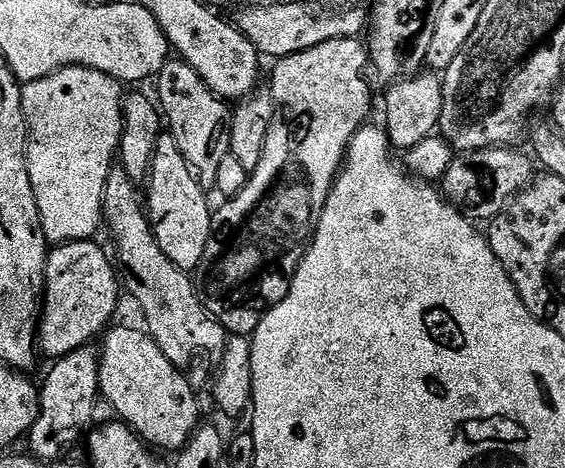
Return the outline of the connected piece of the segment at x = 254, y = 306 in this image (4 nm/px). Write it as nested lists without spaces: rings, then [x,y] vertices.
[[[361,38],[356,39],[333,39],[332,41],[324,41],[324,45],[316,45],[316,49],[308,49],[304,53],[296,53],[295,55],[289,55],[287,59],[279,59],[277,62],[273,64],[274,66],[274,76],[270,79],[270,87],[268,87],[269,94],[274,96],[274,105],[275,105],[275,113],[274,120],[272,121],[272,125],[268,129],[268,137],[264,141],[264,153],[260,153],[260,165],[256,165],[256,169],[252,172],[249,172],[248,178],[246,180],[246,184],[244,185],[244,189],[239,195],[235,195],[233,197],[227,198],[225,200],[226,203],[222,208],[215,210],[213,212],[211,221],[210,221],[210,236],[208,237],[208,245],[204,249],[204,257],[200,261],[200,265],[198,266],[196,272],[196,286],[198,289],[198,295],[202,298],[202,303],[206,306],[206,311],[211,315],[213,319],[216,320],[218,324],[222,326],[227,333],[231,336],[233,335],[242,335],[242,336],[253,336],[255,329],[260,325],[260,321],[264,318],[267,311],[270,310],[271,307],[276,306],[280,301],[284,301],[284,297],[290,291],[290,283],[294,279],[295,273],[298,271],[298,266],[302,264],[302,258],[306,256],[306,249],[310,245],[310,240],[314,237],[314,230],[318,227],[318,218],[324,213],[324,205],[328,201],[328,197],[330,196],[330,190],[334,188],[334,181],[338,177],[339,171],[342,170],[342,165],[346,157],[346,150],[350,148],[350,142],[354,140],[354,134],[362,128],[362,126],[367,122],[366,119],[370,115],[370,83],[366,80],[366,71],[368,75],[368,68],[370,67],[370,52],[368,50],[367,44],[363,42]]]

